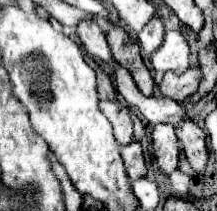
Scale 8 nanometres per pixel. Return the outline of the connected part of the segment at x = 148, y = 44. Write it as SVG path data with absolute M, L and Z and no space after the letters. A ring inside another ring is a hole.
M153 16L145 24L145 28L137 34L137 40L139 40L139 46L141 46L143 54L151 54L153 50L157 50L163 42L163 34L165 34L163 22L159 20L159 16Z

